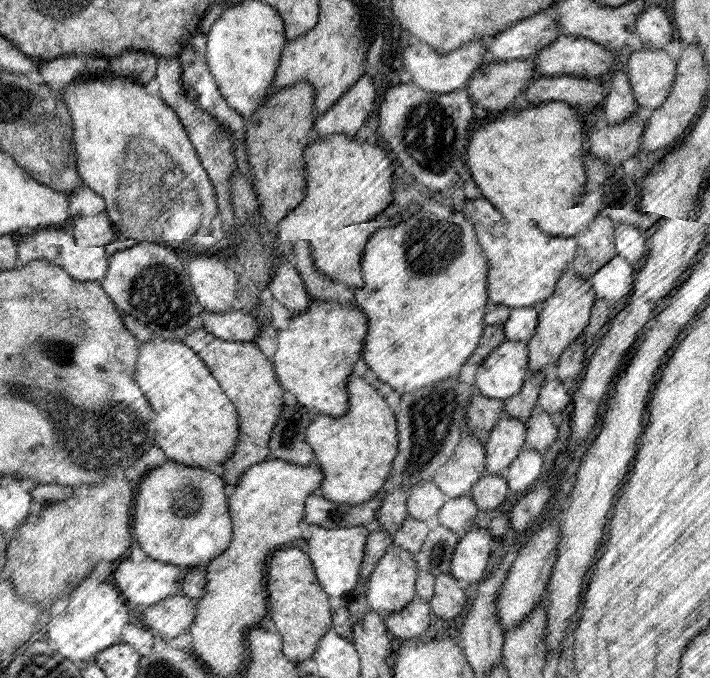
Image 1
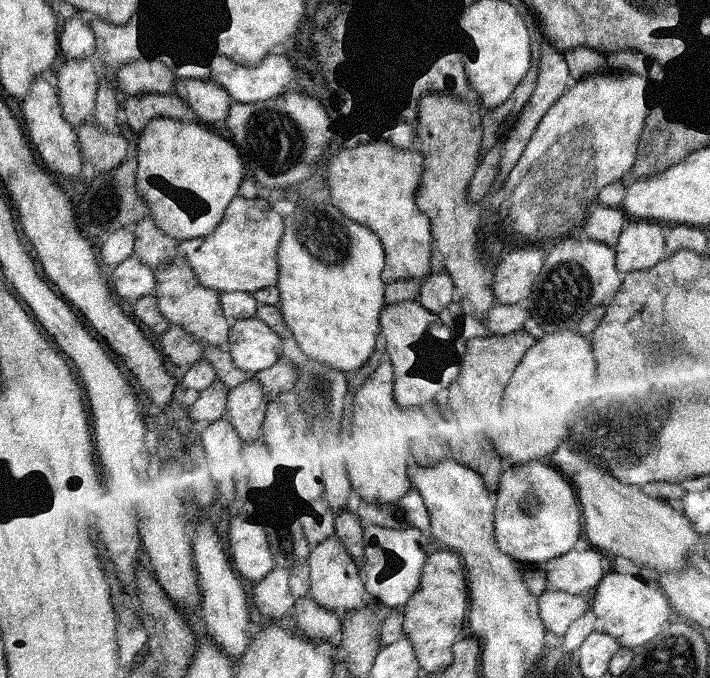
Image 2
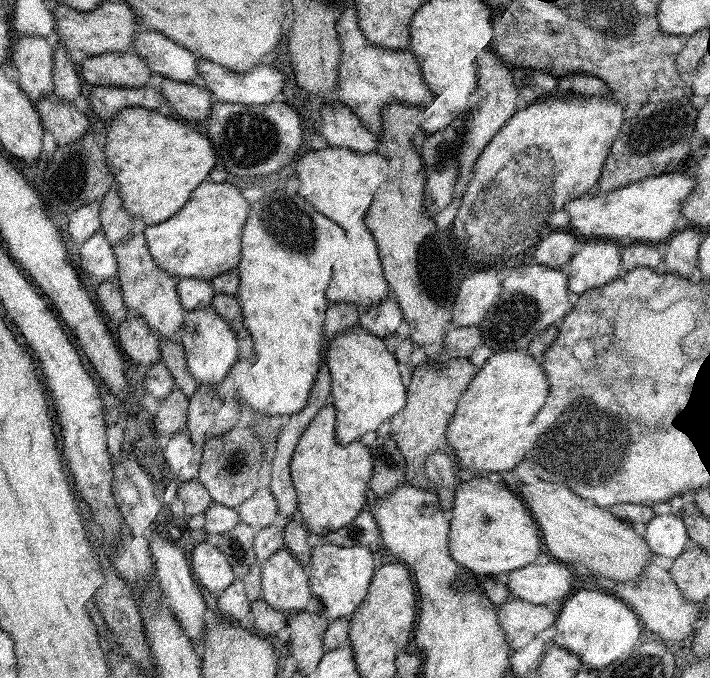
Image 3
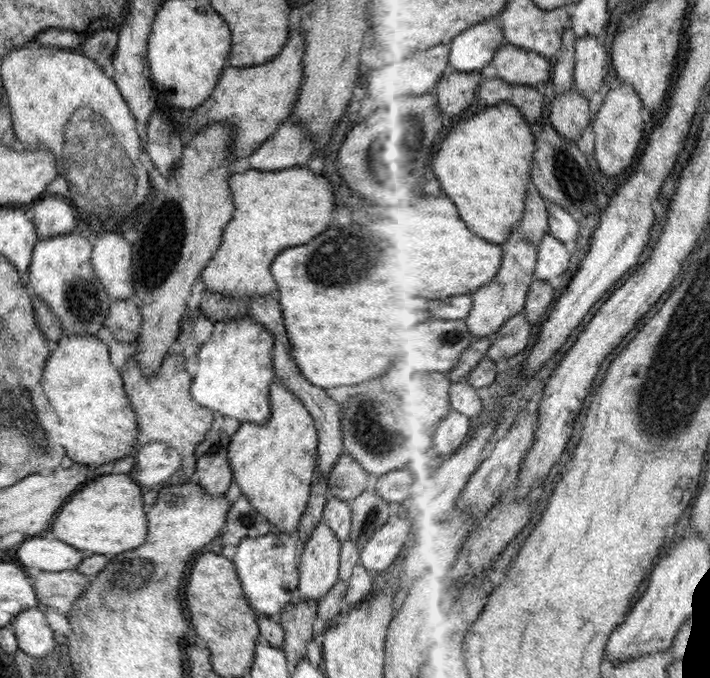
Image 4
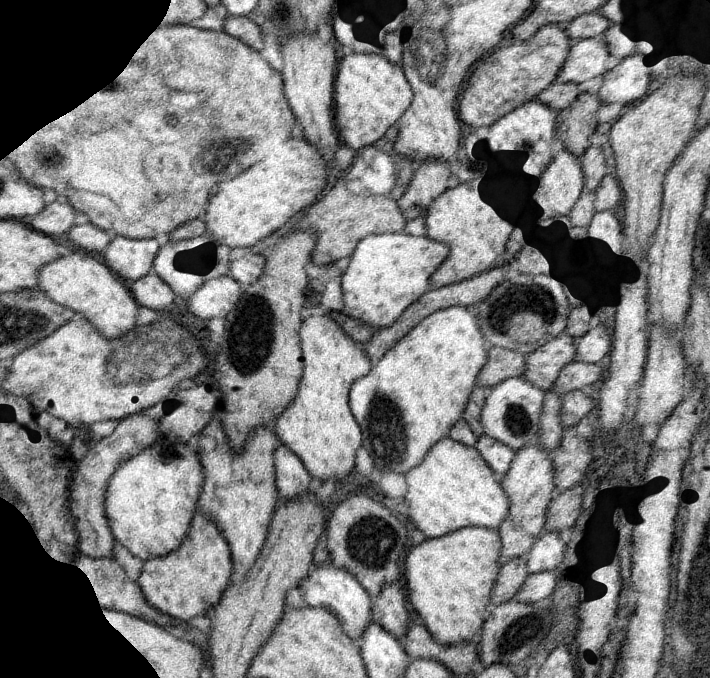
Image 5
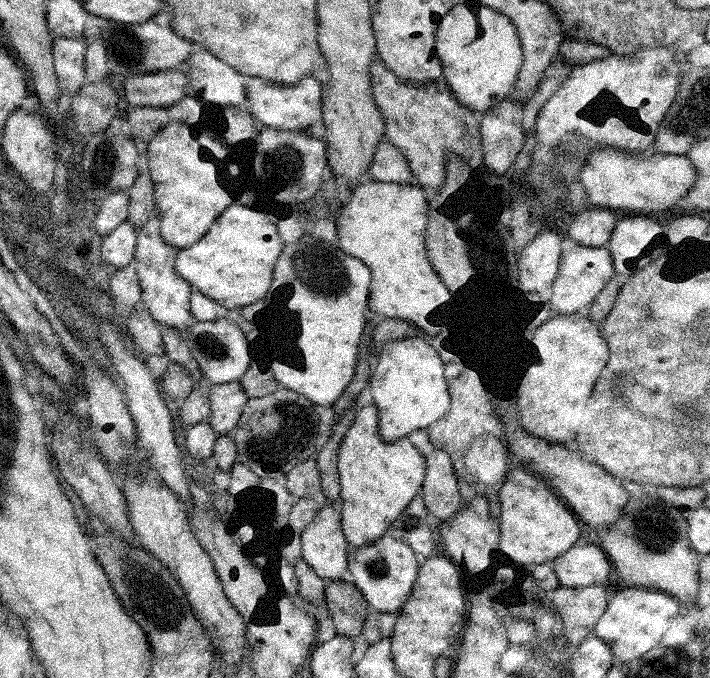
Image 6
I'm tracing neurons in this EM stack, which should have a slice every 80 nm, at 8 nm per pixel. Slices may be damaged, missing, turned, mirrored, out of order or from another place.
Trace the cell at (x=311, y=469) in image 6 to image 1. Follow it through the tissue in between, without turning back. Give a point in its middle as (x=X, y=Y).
(x=425, y=501)

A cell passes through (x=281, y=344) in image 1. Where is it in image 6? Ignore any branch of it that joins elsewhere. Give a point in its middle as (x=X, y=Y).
(x=407, y=383)

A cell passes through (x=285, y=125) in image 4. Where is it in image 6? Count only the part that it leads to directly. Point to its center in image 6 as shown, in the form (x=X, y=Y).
(x=388, y=166)

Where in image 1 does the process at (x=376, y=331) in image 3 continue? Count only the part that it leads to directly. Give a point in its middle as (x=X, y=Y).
(x=286, y=286)

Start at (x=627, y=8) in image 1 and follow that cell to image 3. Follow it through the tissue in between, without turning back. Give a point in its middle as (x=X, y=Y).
(x=110, y=29)

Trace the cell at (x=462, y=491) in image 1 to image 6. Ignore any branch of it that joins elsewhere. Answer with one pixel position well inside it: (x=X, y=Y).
(x=278, y=430)

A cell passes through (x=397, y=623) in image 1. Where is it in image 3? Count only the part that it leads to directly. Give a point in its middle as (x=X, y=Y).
(x=267, y=623)

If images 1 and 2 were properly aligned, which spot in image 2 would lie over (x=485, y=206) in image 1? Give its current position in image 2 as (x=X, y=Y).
(x=233, y=204)

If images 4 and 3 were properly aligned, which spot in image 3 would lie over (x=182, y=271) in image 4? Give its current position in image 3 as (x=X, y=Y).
(x=414, y=296)

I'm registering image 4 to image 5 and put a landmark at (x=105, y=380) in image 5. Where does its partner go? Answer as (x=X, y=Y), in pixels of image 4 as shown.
(x=80, y=104)

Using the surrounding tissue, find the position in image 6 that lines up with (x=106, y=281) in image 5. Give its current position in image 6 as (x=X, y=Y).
(x=643, y=205)

